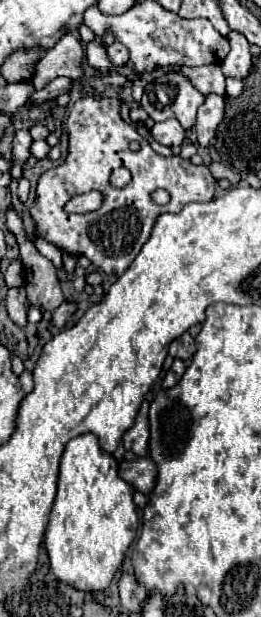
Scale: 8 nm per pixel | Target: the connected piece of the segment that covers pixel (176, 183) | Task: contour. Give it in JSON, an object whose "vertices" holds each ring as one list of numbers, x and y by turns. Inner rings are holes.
{"vertices":[[77,99,67,119,67,133,69,155,61,167,49,169,39,177,31,215,47,241,67,253,85,255,107,275,121,277,121,273,129,269,149,239,153,221,157,221,161,213,179,213,187,203,207,203,213,199,215,179,211,177,209,169,205,165,193,165,189,159,179,155,165,157,155,153,153,147,121,119,117,99],[129,141,139,141,141,149,131,151],[117,167,127,167,131,171,131,181,123,189,117,189,109,183,111,171],[155,189,165,189,171,195,171,201,165,207,159,207,151,201,151,193],[89,191,103,193,103,203,97,211,85,215,69,215,63,211,63,205,69,199]]}

